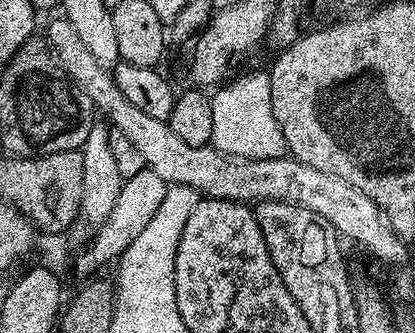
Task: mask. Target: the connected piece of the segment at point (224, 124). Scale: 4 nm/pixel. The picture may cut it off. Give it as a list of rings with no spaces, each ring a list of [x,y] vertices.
[[[269,71],[252,72],[230,84],[226,82],[210,96],[212,102],[212,138],[210,144],[229,156],[249,160],[271,160],[287,155],[284,134],[272,115],[272,86]]]

